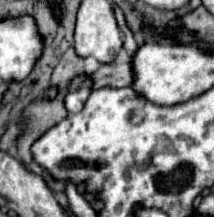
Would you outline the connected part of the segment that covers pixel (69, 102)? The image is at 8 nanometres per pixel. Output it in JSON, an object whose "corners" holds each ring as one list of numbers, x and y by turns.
{"corners":[[81,74,81,76,77,76,77,78,73,80,73,84,71,84,71,88,69,88,69,94,67,94,67,98,65,98,65,106,67,106,67,110,69,110,71,114,83,110,87,98,89,98,89,94,91,94,91,88,89,88,89,86,91,86,91,80,89,80,89,76,85,76,85,74]]}

